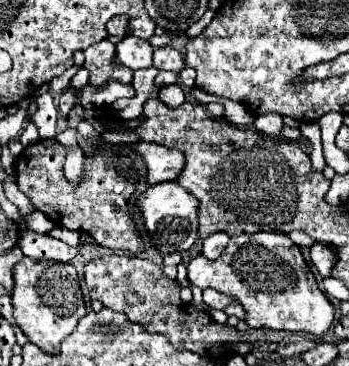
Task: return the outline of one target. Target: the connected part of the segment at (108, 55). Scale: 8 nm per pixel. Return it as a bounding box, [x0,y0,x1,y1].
[83,40,133,86]

